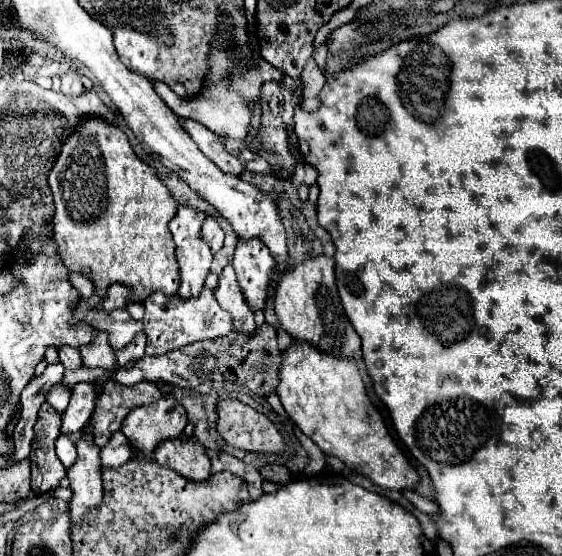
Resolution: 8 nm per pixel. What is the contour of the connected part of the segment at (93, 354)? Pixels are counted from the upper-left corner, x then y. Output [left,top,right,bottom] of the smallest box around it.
[81,332,117,370]

